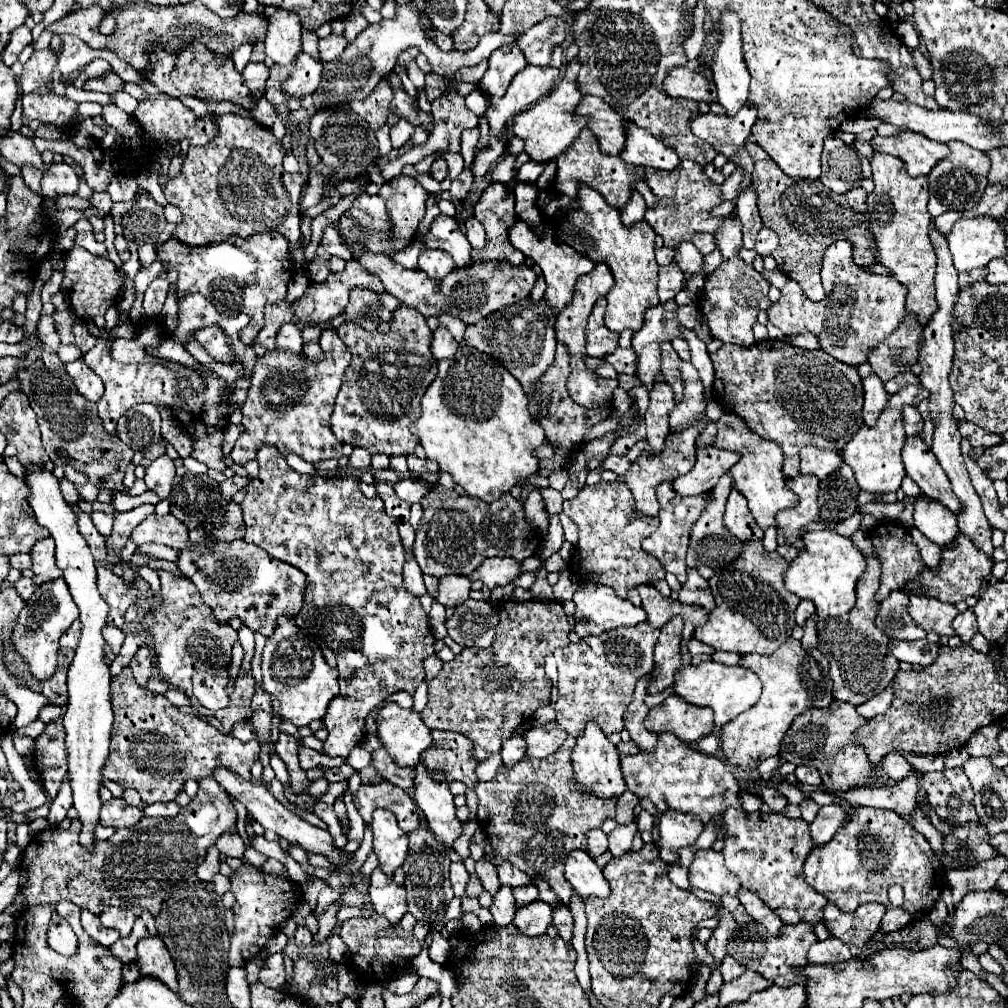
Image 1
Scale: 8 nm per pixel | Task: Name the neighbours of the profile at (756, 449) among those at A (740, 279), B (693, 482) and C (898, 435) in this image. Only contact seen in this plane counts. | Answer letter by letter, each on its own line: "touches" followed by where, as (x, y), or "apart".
A: apart
B: touches (729, 451)
C: apart

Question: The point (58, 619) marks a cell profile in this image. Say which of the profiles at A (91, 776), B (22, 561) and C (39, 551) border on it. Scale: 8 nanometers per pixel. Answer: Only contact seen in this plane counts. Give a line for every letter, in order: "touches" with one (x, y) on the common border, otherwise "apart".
A: touches (71, 596)
B: apart
C: touches (49, 581)

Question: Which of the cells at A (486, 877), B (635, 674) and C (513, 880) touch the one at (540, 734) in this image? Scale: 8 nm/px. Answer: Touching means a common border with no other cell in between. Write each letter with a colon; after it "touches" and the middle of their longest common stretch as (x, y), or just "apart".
A: apart
B: touches (561, 727)
C: apart

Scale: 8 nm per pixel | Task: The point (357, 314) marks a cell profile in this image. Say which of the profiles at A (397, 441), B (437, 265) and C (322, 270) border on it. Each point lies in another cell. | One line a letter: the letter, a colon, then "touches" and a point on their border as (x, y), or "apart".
A: touches (360, 326)
B: apart
C: apart

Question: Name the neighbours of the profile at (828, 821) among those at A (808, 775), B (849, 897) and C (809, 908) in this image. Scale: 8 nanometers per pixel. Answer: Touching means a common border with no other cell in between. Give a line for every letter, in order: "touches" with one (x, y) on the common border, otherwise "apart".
A: apart
B: touches (841, 826)
C: touches (811, 835)

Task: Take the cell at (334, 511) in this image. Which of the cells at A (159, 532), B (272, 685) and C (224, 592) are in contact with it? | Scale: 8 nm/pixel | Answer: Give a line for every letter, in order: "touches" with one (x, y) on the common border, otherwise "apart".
A: apart
B: touches (308, 634)
C: touches (287, 563)

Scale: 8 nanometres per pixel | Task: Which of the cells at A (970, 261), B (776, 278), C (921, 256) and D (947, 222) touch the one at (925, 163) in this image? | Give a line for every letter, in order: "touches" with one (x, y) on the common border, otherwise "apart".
A: apart
B: apart
C: touches (900, 162)
D: apart

